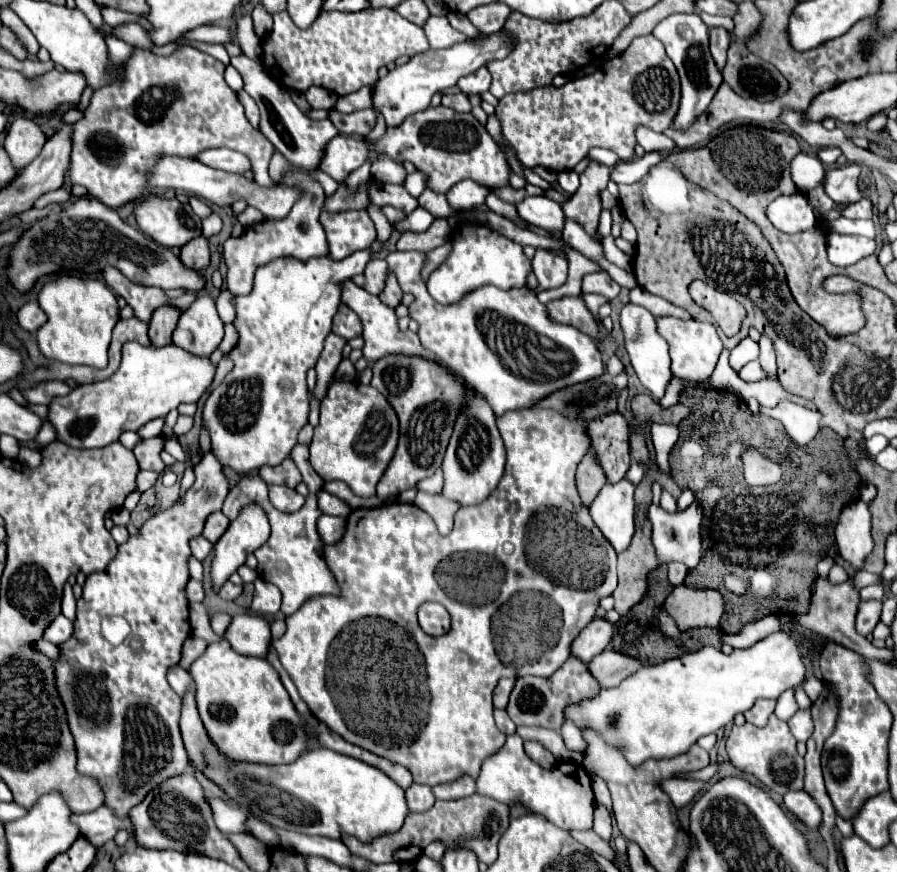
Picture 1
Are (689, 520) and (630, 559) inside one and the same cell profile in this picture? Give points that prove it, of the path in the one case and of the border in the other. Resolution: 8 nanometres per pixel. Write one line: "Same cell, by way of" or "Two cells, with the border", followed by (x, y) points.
Two cells, with the border (652, 503), (648, 509), (648, 519), (652, 524), (651, 540), (652, 544), (654, 545), (654, 548), (656, 549), (656, 557), (658, 558), (659, 567)

